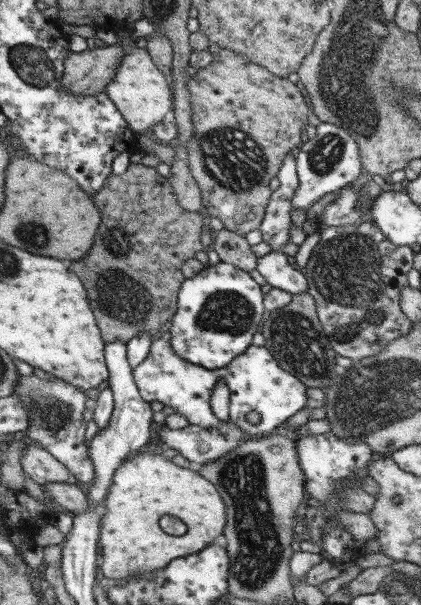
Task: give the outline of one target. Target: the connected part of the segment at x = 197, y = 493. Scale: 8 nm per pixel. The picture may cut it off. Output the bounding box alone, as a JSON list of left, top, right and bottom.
[98,450,224,584]

